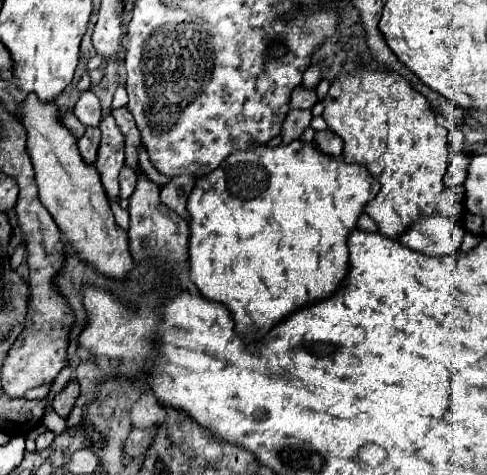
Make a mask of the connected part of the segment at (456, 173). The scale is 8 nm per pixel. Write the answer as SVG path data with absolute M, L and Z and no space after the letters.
M452 153L450 163L448 163L448 171L446 171L446 177L444 177L444 185L446 187L460 187L466 179L468 163L470 163L470 155Z

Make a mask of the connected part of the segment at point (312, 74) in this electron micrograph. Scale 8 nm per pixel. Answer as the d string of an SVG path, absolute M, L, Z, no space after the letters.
M314 65L314 67L306 69L302 85L304 85L306 89L316 89L316 85L318 85L318 83L320 83L320 69L318 69L318 65Z

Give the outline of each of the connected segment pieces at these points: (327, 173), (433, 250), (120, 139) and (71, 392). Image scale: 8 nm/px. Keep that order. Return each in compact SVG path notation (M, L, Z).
M292 141L290 145L278 145L278 147L252 147L248 151L238 151L232 153L218 169L214 169L212 173L204 175L198 179L192 195L188 197L188 211L190 211L190 281L196 285L196 289L210 301L222 303L234 323L236 323L236 331L244 337L244 343L250 345L252 341L260 341L260 337L264 337L266 331L270 331L274 325L278 325L280 321L284 321L286 317L290 317L292 313L296 313L302 307L308 307L316 301L328 299L328 295L336 293L336 287L340 287L342 279L348 273L348 233L352 229L356 229L358 217L364 213L364 207L368 201L372 201L376 197L376 193L380 191L380 183L376 181L376 177L372 177L368 173L368 169L364 165L348 165L342 161L336 161L324 153L320 153L312 143L302 143L302 141Z
M432 215L420 217L404 235L400 235L400 243L430 257L444 257L458 253L462 237L464 231L454 219Z
M112 115L102 119L100 129L102 129L102 141L100 141L100 149L98 149L96 169L102 177L102 185L104 185L108 199L116 201L120 195L118 173L124 167L124 135L118 129Z
M72 375L72 379L68 381L68 385L54 397L52 401L52 409L60 415L60 417L68 417L70 411L72 411L72 405L78 397L78 381L76 381L76 375Z

